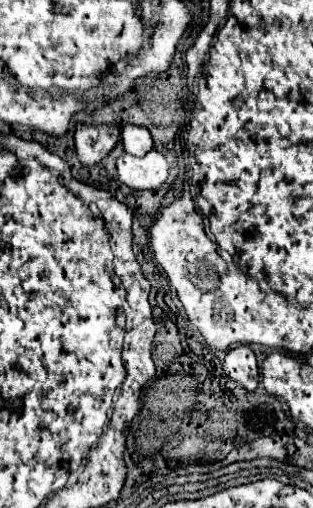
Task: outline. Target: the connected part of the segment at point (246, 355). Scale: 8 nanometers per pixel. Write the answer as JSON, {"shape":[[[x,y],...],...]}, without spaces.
{"shape":[[[248,345],[230,349],[224,357],[222,367],[224,367],[224,373],[230,379],[234,379],[236,383],[240,383],[244,389],[254,391],[258,387],[258,377],[260,377],[258,363],[256,363],[256,357]]]}

